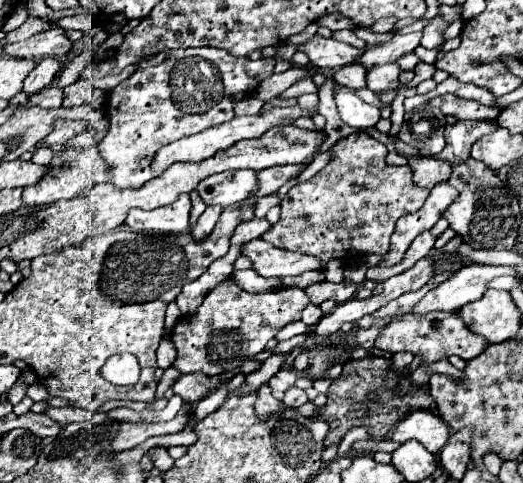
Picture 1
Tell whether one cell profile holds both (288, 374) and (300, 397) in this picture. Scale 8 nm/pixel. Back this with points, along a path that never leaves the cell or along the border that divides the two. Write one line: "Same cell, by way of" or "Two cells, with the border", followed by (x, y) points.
Two cells, with the border (280, 402), (284, 397), (285, 391), (287, 391), (289, 387), (295, 386)

